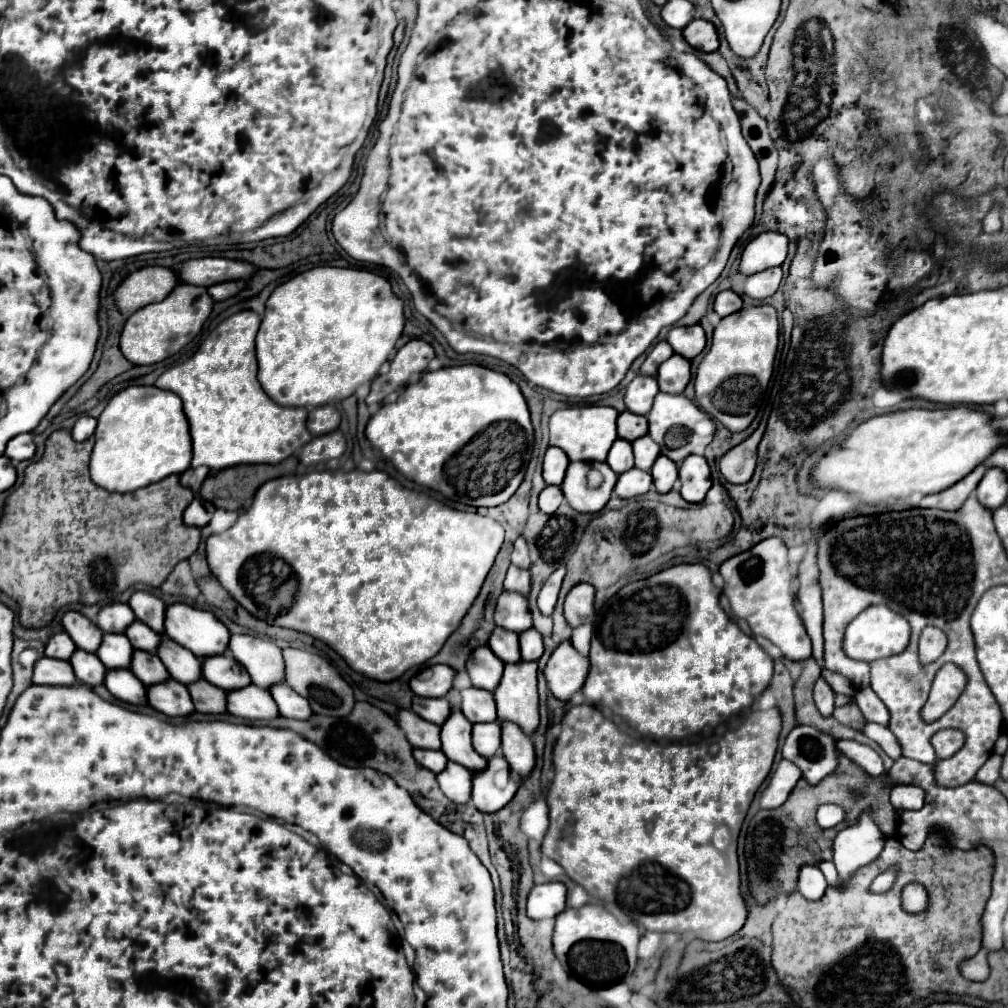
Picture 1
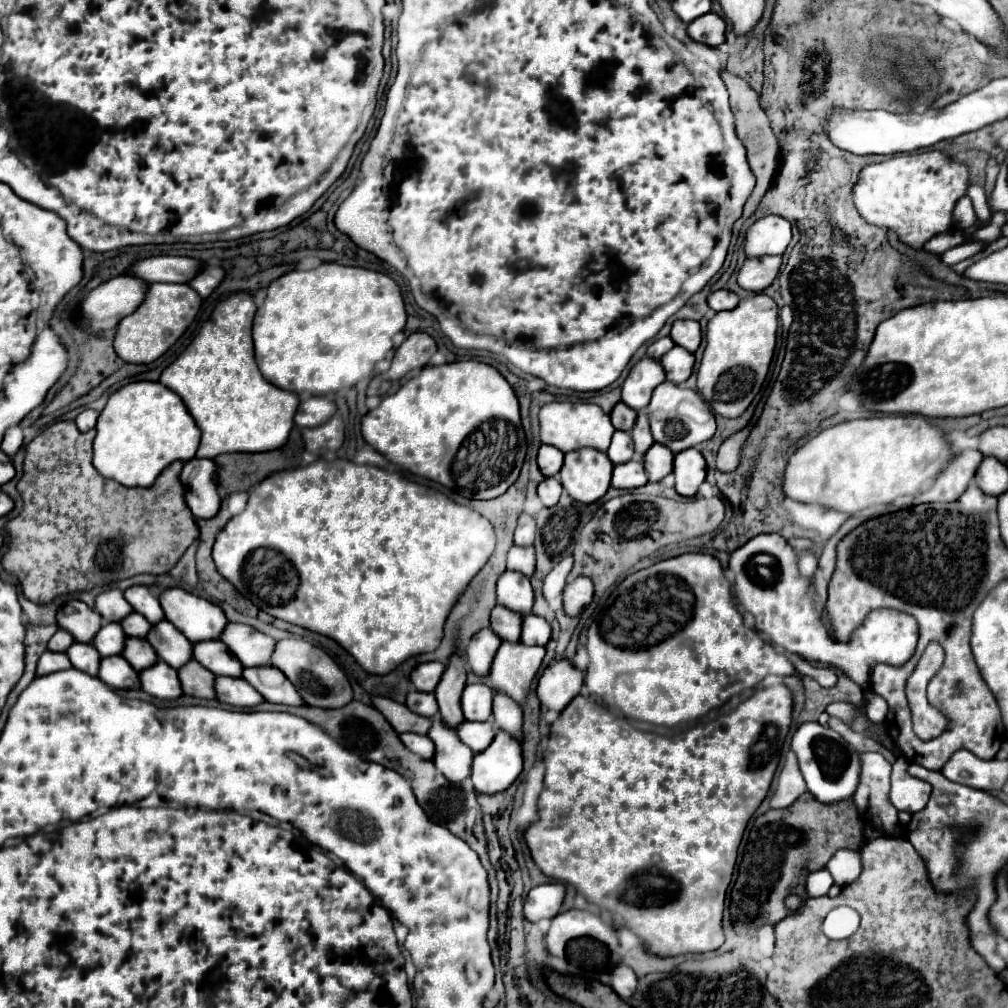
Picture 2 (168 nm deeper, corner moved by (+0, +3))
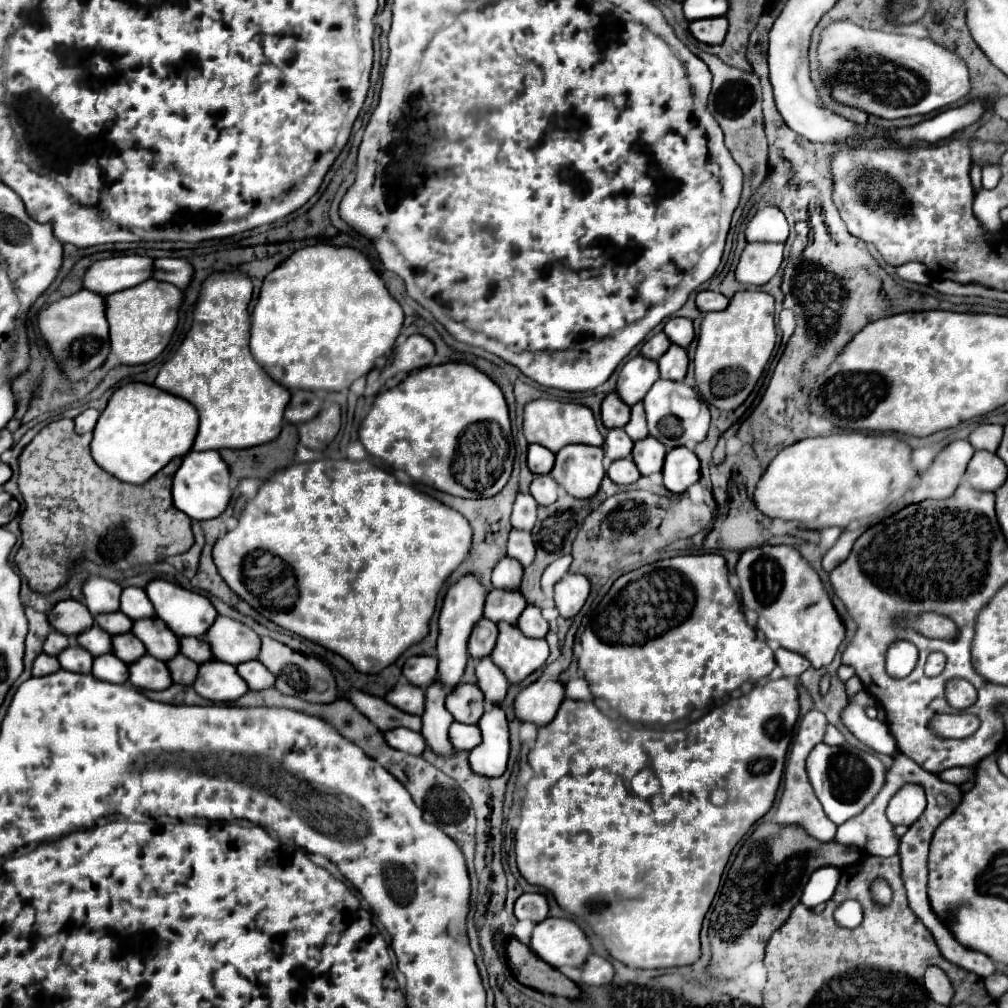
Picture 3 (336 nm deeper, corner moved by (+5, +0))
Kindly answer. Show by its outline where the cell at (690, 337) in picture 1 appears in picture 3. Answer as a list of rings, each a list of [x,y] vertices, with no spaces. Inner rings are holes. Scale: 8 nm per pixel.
[[[671,318],[665,324],[665,334],[669,336],[669,340],[681,348],[687,348],[693,340],[693,322],[689,318]]]

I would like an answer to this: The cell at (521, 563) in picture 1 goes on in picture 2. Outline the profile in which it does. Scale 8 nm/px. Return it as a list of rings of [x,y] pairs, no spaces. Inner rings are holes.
[[[522,513],[518,519],[516,533],[514,533],[514,545],[520,545],[520,547],[532,545],[534,543],[534,529],[536,529],[536,523],[534,523],[532,515]]]

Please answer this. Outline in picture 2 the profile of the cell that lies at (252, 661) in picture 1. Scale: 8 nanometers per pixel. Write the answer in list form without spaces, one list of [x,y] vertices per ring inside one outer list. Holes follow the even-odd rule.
[[[228,623],[224,633],[220,635],[220,641],[236,653],[236,659],[244,667],[264,667],[272,665],[272,649],[276,647],[276,641],[260,631],[256,631],[250,625],[242,623]]]

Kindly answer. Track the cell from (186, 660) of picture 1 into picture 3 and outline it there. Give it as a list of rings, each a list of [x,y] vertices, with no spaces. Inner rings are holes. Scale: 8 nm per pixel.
[[[159,618],[135,620],[131,632],[145,644],[147,652],[157,660],[171,660],[179,652],[179,638]]]

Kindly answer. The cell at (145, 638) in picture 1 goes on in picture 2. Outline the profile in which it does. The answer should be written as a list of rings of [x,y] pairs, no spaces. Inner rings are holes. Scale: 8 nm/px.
[[[130,613],[126,619],[120,621],[126,637],[146,637],[148,629],[152,629],[152,625],[140,615],[140,613]]]

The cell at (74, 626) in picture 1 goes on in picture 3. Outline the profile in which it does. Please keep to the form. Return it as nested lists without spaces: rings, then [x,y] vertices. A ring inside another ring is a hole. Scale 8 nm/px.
[[[61,600],[57,602],[49,614],[49,624],[63,632],[65,636],[77,636],[83,630],[93,626],[93,616],[91,612],[85,608],[85,604],[77,602],[77,600]]]

